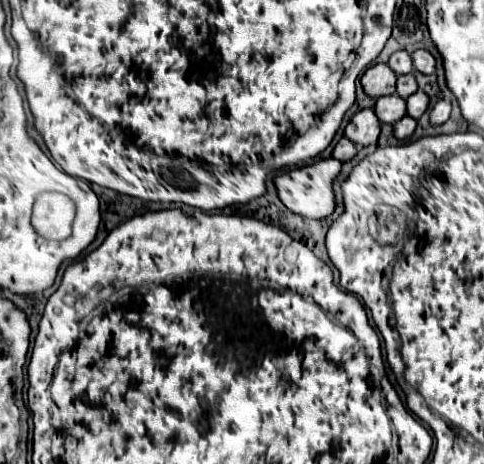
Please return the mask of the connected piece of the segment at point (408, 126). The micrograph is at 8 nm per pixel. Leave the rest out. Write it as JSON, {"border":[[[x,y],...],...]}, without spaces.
{"border":[[[402,117],[398,123],[394,123],[392,125],[392,133],[394,133],[394,137],[396,139],[400,139],[400,141],[404,141],[404,139],[408,139],[410,135],[412,135],[412,131],[416,129],[416,121],[412,119],[412,117]]]}

